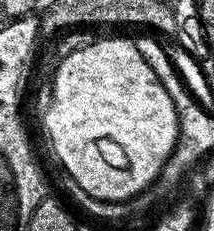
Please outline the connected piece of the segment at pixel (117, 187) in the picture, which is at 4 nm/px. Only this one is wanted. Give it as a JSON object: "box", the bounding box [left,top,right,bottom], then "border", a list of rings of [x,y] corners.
{"box":[46,36,178,204],"border":[[[110,36],[107,40],[94,40],[91,44],[68,53],[59,62],[58,69],[54,72],[54,89],[50,92],[50,105],[46,108],[46,136],[50,139],[50,144],[54,147],[54,156],[62,163],[63,170],[91,196],[91,201],[116,204],[123,200],[131,200],[133,196],[139,196],[162,175],[162,168],[170,160],[174,148],[178,145],[178,115],[172,98],[168,98],[168,90],[160,86],[160,78],[156,78],[152,66],[148,66],[148,62],[140,58],[140,50],[136,50],[134,40],[130,38],[125,40],[122,36]]]}

